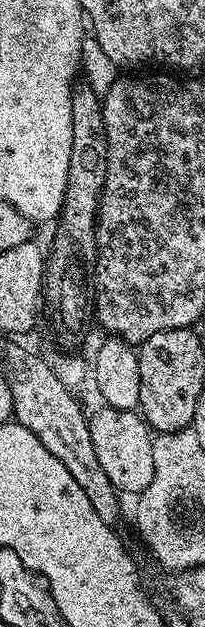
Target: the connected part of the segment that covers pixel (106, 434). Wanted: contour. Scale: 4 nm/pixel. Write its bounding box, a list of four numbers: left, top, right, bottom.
[89,406,154,496]

